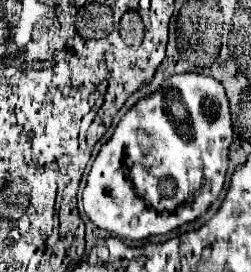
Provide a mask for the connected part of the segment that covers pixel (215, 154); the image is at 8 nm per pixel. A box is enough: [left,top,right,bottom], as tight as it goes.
[82,72,234,240]

